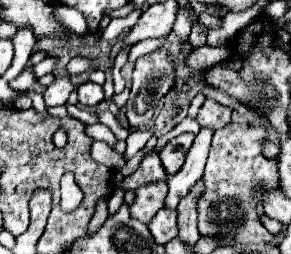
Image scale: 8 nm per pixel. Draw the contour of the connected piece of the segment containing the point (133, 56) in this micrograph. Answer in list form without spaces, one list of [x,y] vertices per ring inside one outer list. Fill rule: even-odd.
[[[167,36],[158,39],[147,39],[135,44],[129,53],[128,61],[135,62],[140,56],[160,48]]]

